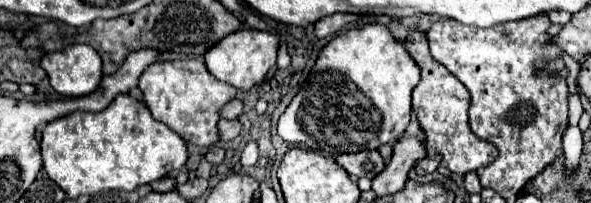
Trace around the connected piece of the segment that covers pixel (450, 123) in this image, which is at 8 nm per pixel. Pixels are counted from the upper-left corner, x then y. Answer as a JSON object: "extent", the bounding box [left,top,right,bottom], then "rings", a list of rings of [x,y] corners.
{"extent":[406,30,498,176],"rings":[[[412,30],[408,34],[408,42],[406,42],[406,50],[414,56],[414,60],[418,62],[418,68],[422,72],[418,86],[412,92],[412,108],[416,108],[416,118],[420,120],[420,126],[426,134],[426,146],[428,152],[436,152],[442,156],[442,166],[448,168],[452,174],[458,176],[466,176],[472,170],[490,166],[496,156],[498,150],[492,144],[486,144],[484,140],[478,140],[468,126],[468,108],[470,108],[470,92],[466,90],[466,86],[462,86],[460,80],[456,80],[446,68],[442,68],[442,64],[438,64],[430,52],[428,52],[428,40],[424,36],[424,32],[420,30]]]}

